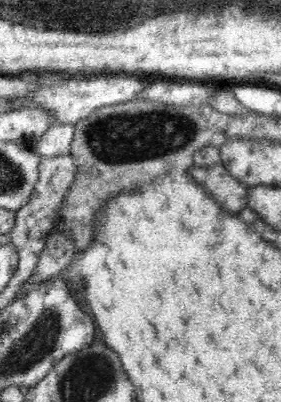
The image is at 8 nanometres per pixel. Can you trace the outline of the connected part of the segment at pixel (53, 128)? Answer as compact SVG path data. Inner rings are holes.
M53 123L35 142L35 152L41 158L65 156L71 152L71 144L75 138L75 125Z

